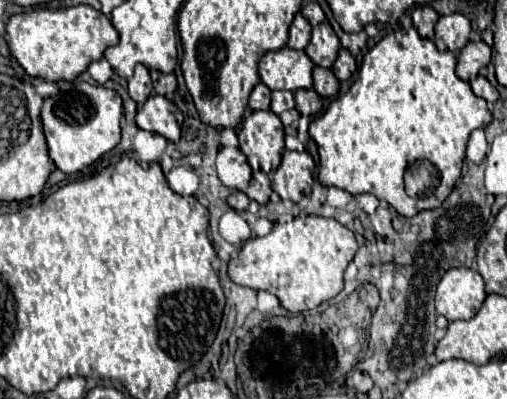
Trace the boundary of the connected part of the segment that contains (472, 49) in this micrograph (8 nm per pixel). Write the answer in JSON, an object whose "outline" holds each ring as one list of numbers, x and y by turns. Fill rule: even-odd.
{"outline":[[479,40,479,42,469,42,461,54,459,54,459,62,457,62,457,76,461,80,473,80,479,70,483,66,487,66,491,60,491,48]]}

